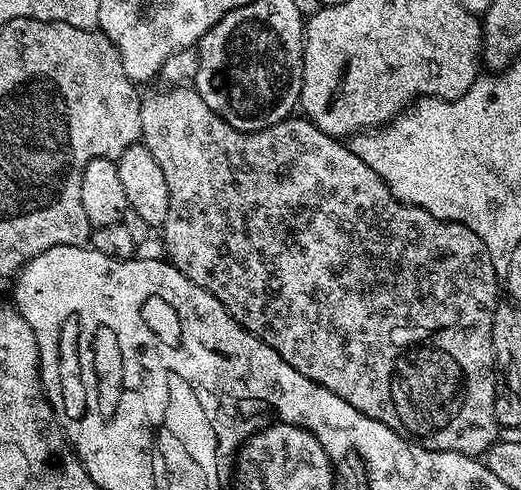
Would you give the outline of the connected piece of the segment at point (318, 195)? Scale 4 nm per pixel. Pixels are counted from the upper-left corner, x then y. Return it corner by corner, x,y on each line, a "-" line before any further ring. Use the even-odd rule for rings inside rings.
186,84
160,89
154,94
144,95
141,98
141,142
147,148
147,152
151,152
151,156
155,158
155,164
159,164
159,169
163,172
167,182
169,207
165,221
159,227
159,237
165,244
165,258
172,262
173,267
183,276
187,276
187,280
191,280
199,288
211,292
211,296
215,296
215,300
222,302
225,305
226,312
244,330
251,332
259,341
266,342
271,348
275,348
275,352
279,352
279,356
283,356
283,360
287,360
287,364
291,364
291,368
295,368
295,372
299,372
303,376
307,376
307,380
335,392
335,396
347,400
347,404
351,404
351,408
363,412
363,416
371,416
371,420
379,420
379,424
391,428
400,438
407,438
410,442
415,442
428,450
454,450
470,456
484,455
485,451
499,438
499,434
497,434
499,427
495,420
495,396
499,392
499,375
493,360
493,313
496,312
499,305
499,299
497,299
499,279
491,264
487,244
483,244
483,240
479,240
479,236
475,236
475,232
471,232
471,228
467,228
463,224
445,222
441,218
431,216
431,212
427,212
423,208
400,202
387,188
385,181
374,170
367,168
367,164
363,164
363,160
359,160
359,156
355,156
355,152
349,149
344,141
323,133
304,116
290,116
284,122
269,126
265,130
236,130
231,128
231,124
224,122
218,114
211,112
211,108
207,108
207,104
203,104
203,98
199,96
199,92
192,85

